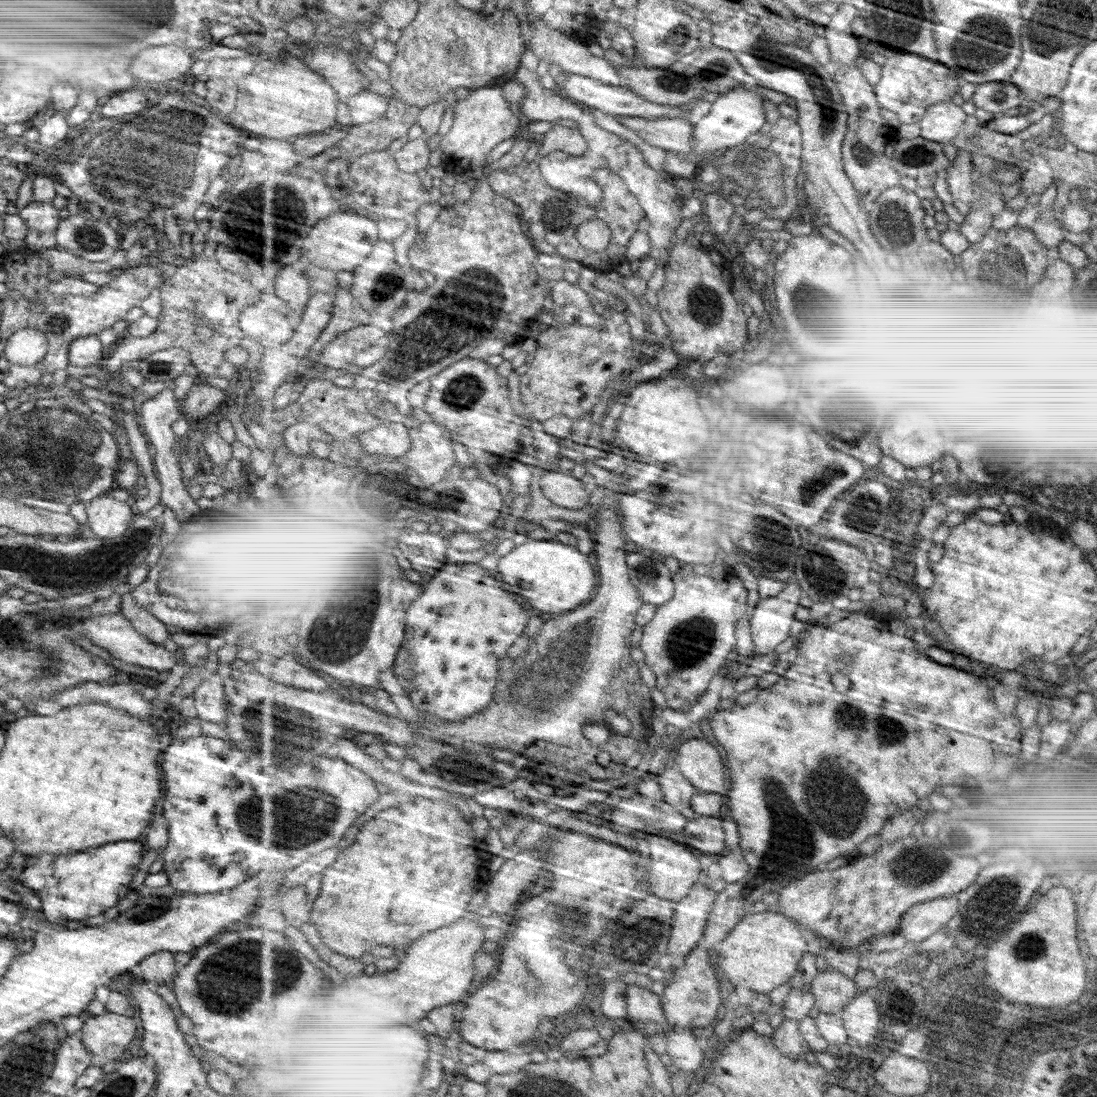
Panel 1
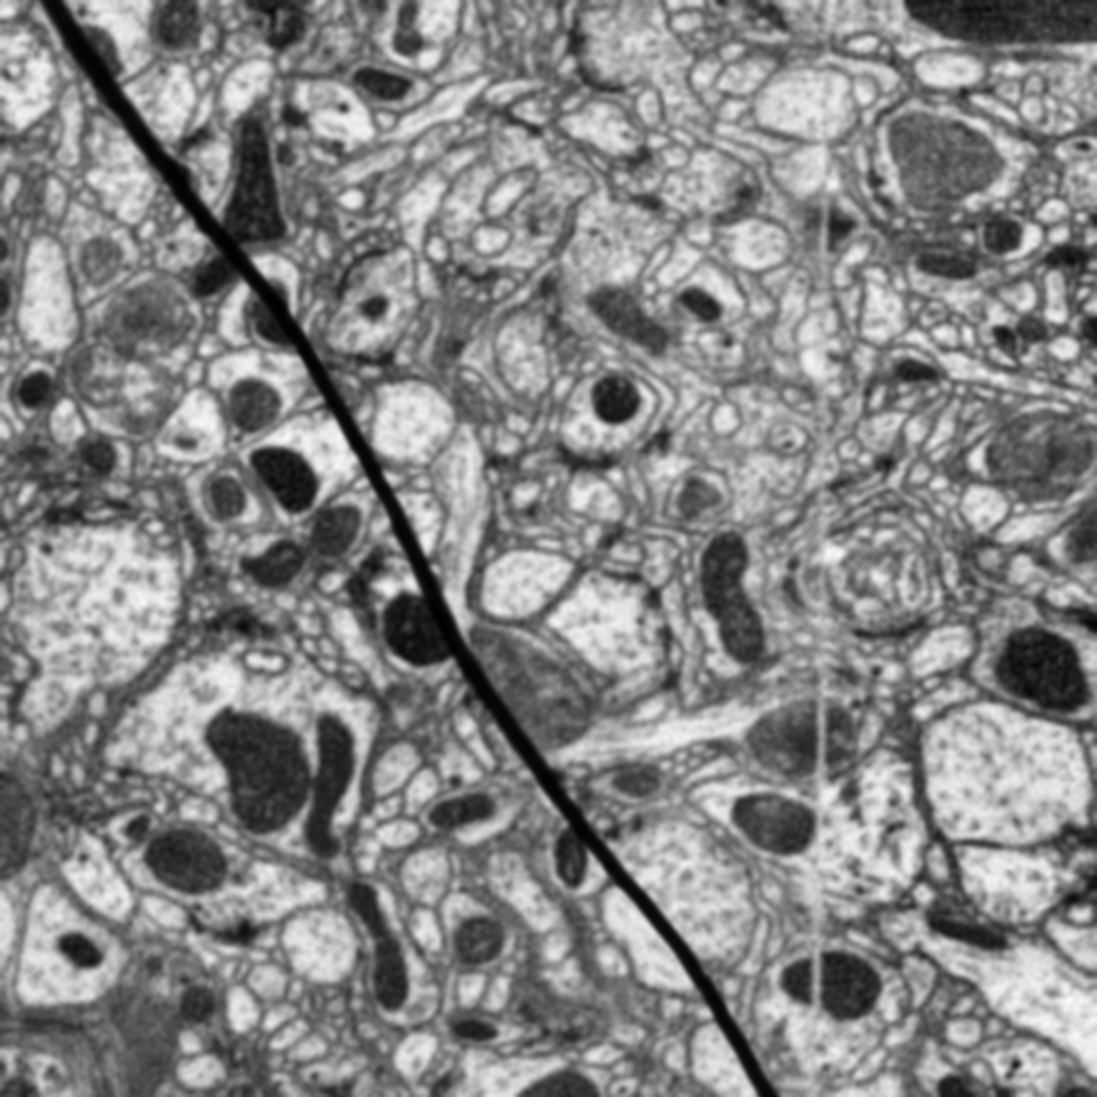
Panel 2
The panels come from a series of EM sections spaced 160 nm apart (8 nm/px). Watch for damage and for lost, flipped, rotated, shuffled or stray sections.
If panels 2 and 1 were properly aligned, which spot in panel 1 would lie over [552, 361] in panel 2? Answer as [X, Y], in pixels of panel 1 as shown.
[535, 355]

